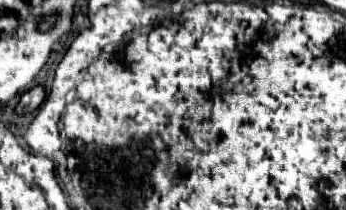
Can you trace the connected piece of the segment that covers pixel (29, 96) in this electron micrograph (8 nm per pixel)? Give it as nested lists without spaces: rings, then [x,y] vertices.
[[[32,87],[30,91],[26,91],[22,97],[20,97],[20,103],[16,107],[16,113],[18,115],[28,115],[28,113],[34,113],[40,103],[44,101],[44,87]]]

